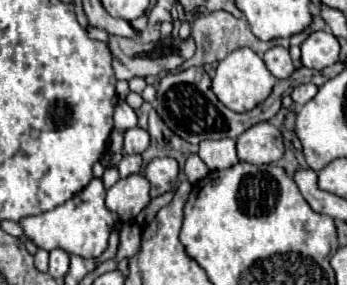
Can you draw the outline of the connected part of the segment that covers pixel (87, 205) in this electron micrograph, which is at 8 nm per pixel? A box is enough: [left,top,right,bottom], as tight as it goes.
[18,178,116,258]

